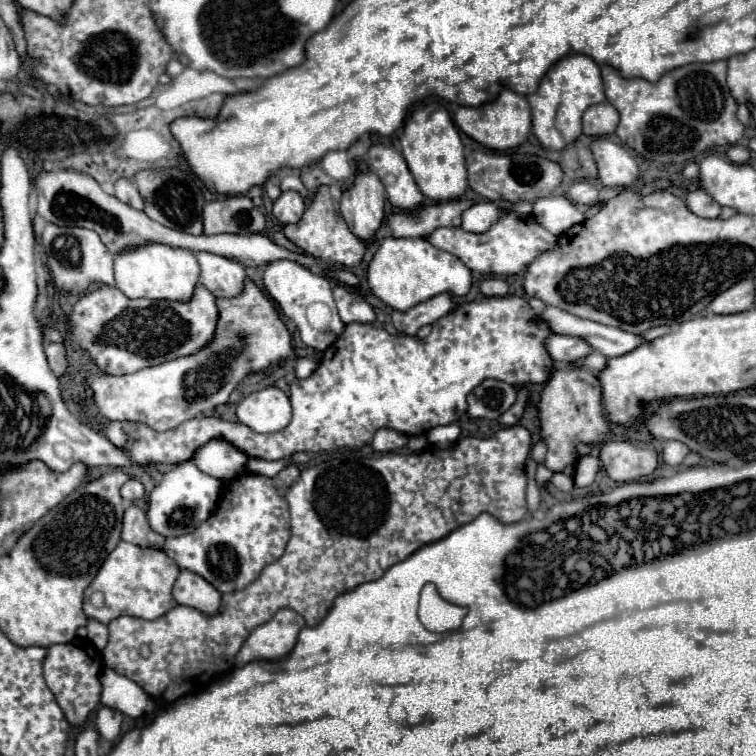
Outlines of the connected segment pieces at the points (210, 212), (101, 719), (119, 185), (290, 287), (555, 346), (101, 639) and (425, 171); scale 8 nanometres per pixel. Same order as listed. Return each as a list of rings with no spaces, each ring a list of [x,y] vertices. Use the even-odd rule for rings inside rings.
[[[246,195],[222,197],[210,201],[202,209],[204,235],[216,233],[260,233],[264,229],[264,215]]]
[[[100,707],[94,727],[98,729],[98,733],[102,733],[102,741],[114,743],[118,739],[118,735],[120,735],[122,713],[118,713],[114,709],[108,709],[108,707]]]
[[[118,179],[116,181],[116,193],[114,193],[120,201],[128,203],[134,209],[144,209],[144,201],[138,193],[138,189],[134,189],[134,183],[130,183],[128,179]]]
[[[274,261],[266,267],[263,276],[264,287],[268,291],[268,295],[280,305],[282,313],[296,323],[298,331],[300,331],[300,337],[302,341],[308,345],[308,347],[314,347],[318,351],[326,351],[336,339],[338,335],[342,333],[344,329],[344,323],[340,321],[338,317],[338,311],[336,311],[336,305],[334,305],[334,299],[332,299],[332,287],[330,287],[330,281],[328,277],[324,275],[314,275],[312,271],[308,271],[306,267],[294,263],[294,261]],[[314,303],[324,303],[328,309],[330,309],[330,319],[326,323],[326,329],[324,331],[318,331],[310,325],[308,317],[306,317],[306,311],[310,305]]]
[[[566,335],[548,337],[546,349],[556,363],[576,363],[592,353],[586,341],[578,341],[578,337],[566,337]]]
[[[88,619],[86,629],[88,629],[88,639],[96,645],[98,651],[102,651],[106,647],[106,641],[108,641],[108,627],[94,621],[94,619]]]
[[[428,103],[418,107],[404,125],[400,137],[402,155],[408,163],[412,177],[416,179],[420,191],[432,201],[458,199],[467,189],[467,168],[464,145],[460,132],[452,123],[448,111],[440,103]]]

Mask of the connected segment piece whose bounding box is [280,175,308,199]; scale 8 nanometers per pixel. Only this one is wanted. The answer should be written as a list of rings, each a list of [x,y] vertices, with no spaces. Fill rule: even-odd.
[[[286,175],[286,177],[282,179],[282,183],[280,183],[280,189],[282,189],[282,191],[290,191],[290,189],[294,189],[294,191],[302,193],[304,199],[308,199],[308,191],[306,191],[304,183],[300,181],[300,177],[296,177],[296,175]]]

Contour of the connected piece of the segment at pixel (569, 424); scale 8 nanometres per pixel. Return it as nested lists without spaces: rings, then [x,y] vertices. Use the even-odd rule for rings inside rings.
[[[568,365],[556,371],[546,383],[540,405],[540,439],[546,443],[546,467],[550,471],[564,471],[564,467],[576,461],[576,445],[578,443],[604,443],[610,437],[610,427],[602,415],[600,405],[600,381],[590,371]]]

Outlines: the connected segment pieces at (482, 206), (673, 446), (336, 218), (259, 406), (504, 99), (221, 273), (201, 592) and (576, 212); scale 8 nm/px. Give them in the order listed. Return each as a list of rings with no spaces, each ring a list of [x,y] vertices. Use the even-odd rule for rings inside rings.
[[[480,201],[462,213],[462,229],[472,233],[484,233],[500,217],[502,209],[492,201]]]
[[[666,441],[664,451],[662,451],[662,459],[664,459],[664,463],[678,467],[678,465],[682,465],[682,461],[688,453],[690,453],[690,449],[686,449],[686,445],[682,445],[680,441]]]
[[[320,187],[318,193],[314,195],[310,207],[304,211],[302,219],[298,223],[294,223],[294,225],[286,225],[282,231],[304,253],[314,255],[314,257],[320,257],[322,261],[334,263],[334,265],[346,265],[346,267],[358,265],[362,261],[362,257],[364,257],[364,251],[366,251],[366,243],[358,241],[348,231],[348,225],[344,223],[342,215],[340,215],[338,203],[330,197],[328,187]]]
[[[266,387],[242,399],[236,407],[238,421],[256,433],[282,431],[292,419],[290,399],[278,387]]]
[[[502,89],[494,103],[486,103],[480,107],[460,107],[454,115],[454,121],[468,137],[472,137],[474,141],[482,143],[492,151],[506,151],[526,143],[532,127],[532,115],[526,97],[510,89]]]
[[[196,253],[200,263],[200,283],[214,295],[214,297],[236,297],[244,289],[246,271],[240,263],[230,261],[226,257],[214,253]]]
[[[182,571],[174,583],[174,599],[178,605],[194,607],[202,613],[216,613],[220,609],[222,595],[204,577]]]
[[[552,195],[542,197],[534,203],[532,217],[554,235],[560,235],[568,231],[572,225],[578,225],[584,221],[582,209],[578,209],[566,197],[552,197]]]

